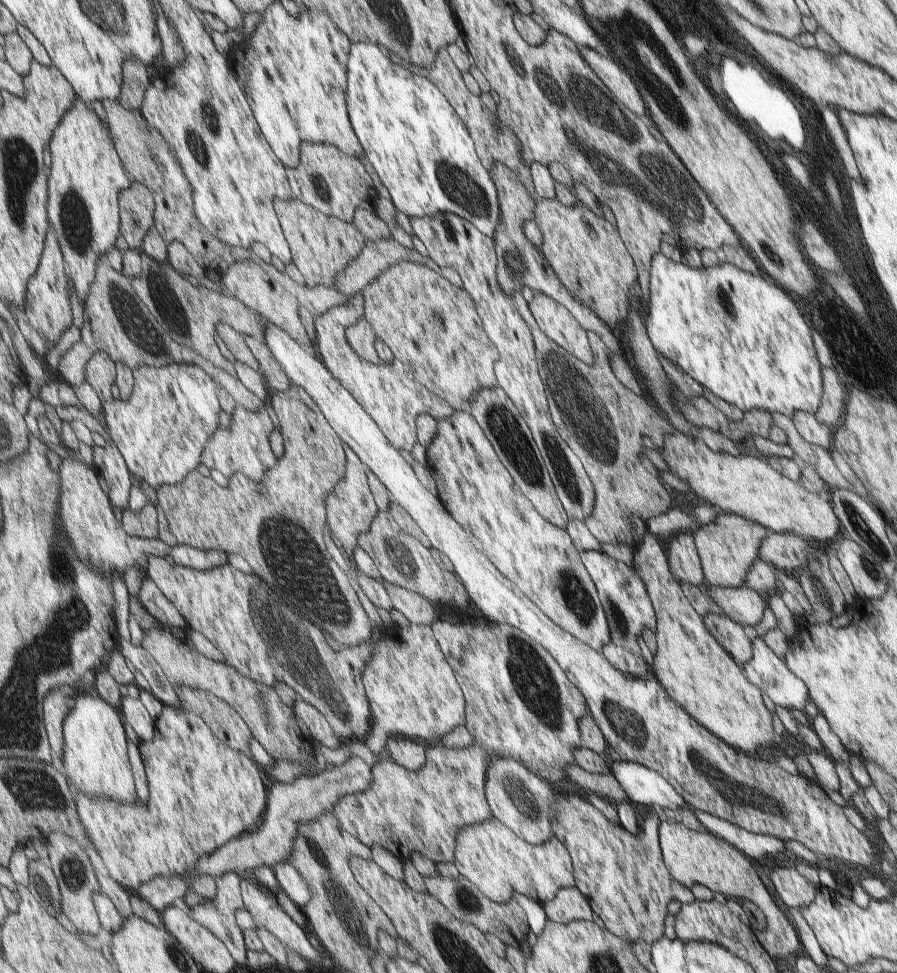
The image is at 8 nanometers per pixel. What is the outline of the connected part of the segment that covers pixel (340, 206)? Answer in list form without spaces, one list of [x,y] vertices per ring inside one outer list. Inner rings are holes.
[[[302,144],[302,164],[288,168],[290,182],[296,198],[315,206],[328,216],[337,216],[344,222],[355,222],[356,210],[365,208],[375,212],[375,200],[379,196],[373,189],[372,178],[362,163],[332,144]]]

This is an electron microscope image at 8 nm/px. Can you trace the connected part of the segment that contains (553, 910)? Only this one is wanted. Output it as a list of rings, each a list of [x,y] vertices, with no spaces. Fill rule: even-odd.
[[[576,887],[560,889],[552,902],[542,905],[548,919],[554,922],[594,921],[594,912]]]

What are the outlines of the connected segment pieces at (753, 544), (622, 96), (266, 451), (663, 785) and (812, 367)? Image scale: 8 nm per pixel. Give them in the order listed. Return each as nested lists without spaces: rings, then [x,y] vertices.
[[[718,513],[715,519],[702,528],[692,532],[696,542],[696,550],[699,551],[700,562],[703,563],[704,585],[739,587],[744,585],[744,578],[750,572],[752,562],[758,559],[758,550],[762,538],[770,533],[770,530],[760,523],[752,522],[734,513]]]
[[[577,46],[578,52],[582,54],[582,58],[586,60],[586,64],[590,65],[592,72],[598,75],[598,78],[604,83],[608,90],[612,90],[612,94],[618,98],[629,110],[635,115],[646,116],[649,114],[640,91],[632,78],[626,74],[626,70],[612,58],[602,58],[602,55],[596,50],[588,47]]]
[[[242,404],[238,405],[233,416],[232,426],[220,427],[218,434],[212,437],[204,453],[203,463],[209,469],[218,469],[229,480],[240,473],[247,473],[250,477],[257,479],[266,478],[266,473],[279,464],[279,458],[270,446],[270,434],[276,430],[272,416],[268,414],[265,407],[260,412],[252,412]]]
[[[614,761],[611,773],[618,779],[631,802],[653,809],[657,805],[658,809],[671,808],[674,811],[689,806],[667,778],[643,764]]]
[[[659,254],[651,261],[650,304],[644,322],[648,338],[664,358],[670,358],[712,394],[743,412],[760,409],[792,418],[800,410],[815,415],[823,398],[823,368],[814,350],[812,330],[792,298],[776,284],[768,282],[768,276],[754,276],[737,268],[736,262],[692,266],[690,262],[675,263]]]

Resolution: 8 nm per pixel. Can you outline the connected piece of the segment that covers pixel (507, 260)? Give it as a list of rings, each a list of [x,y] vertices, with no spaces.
[[[497,162],[491,169],[492,178],[495,179],[498,187],[499,206],[502,209],[502,221],[499,223],[498,232],[495,233],[493,238],[497,254],[497,279],[500,288],[510,298],[513,298],[514,292],[521,292],[523,287],[530,288],[534,293],[540,292],[540,294],[550,296],[552,300],[556,300],[558,304],[565,306],[586,331],[596,333],[611,352],[624,357],[619,340],[611,332],[612,328],[600,320],[593,310],[590,310],[568,292],[568,289],[560,282],[560,279],[548,264],[541,249],[528,240],[527,232],[524,231],[524,222],[534,220],[536,208],[534,208],[534,200],[532,200],[530,192],[526,190],[526,186],[520,182],[518,175],[508,166]]]

